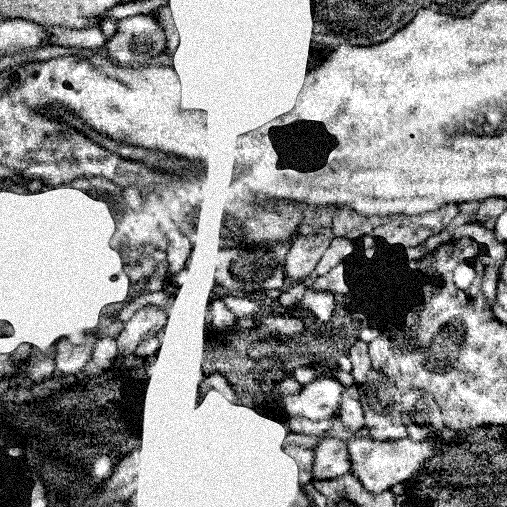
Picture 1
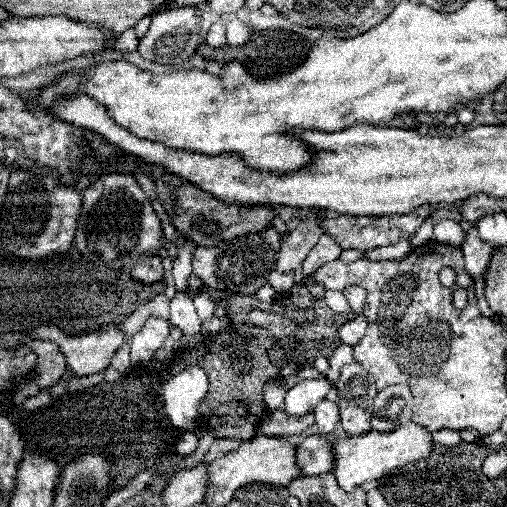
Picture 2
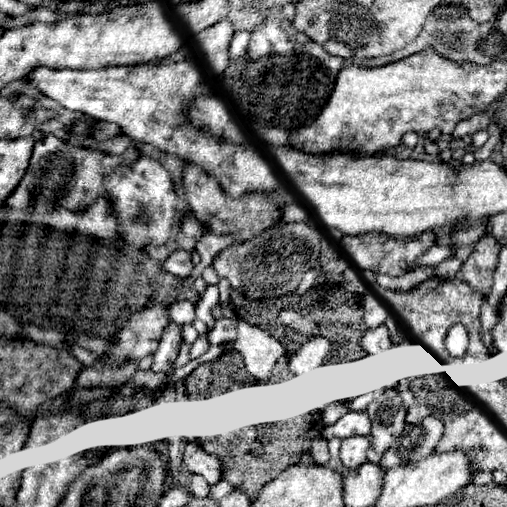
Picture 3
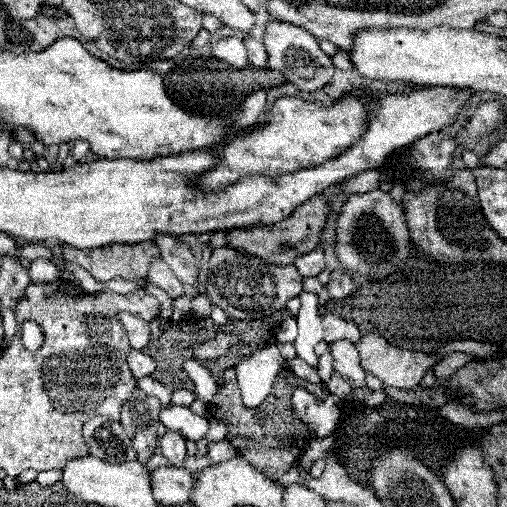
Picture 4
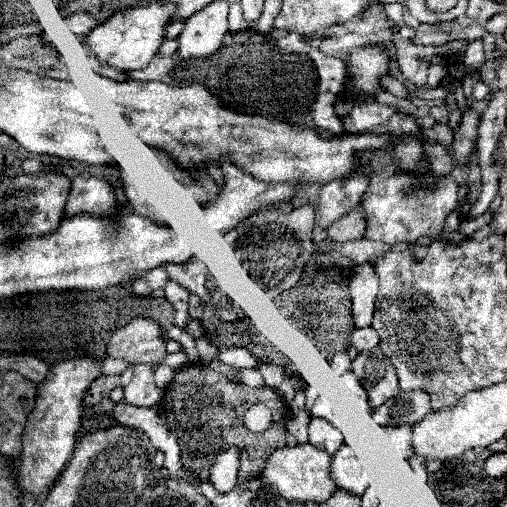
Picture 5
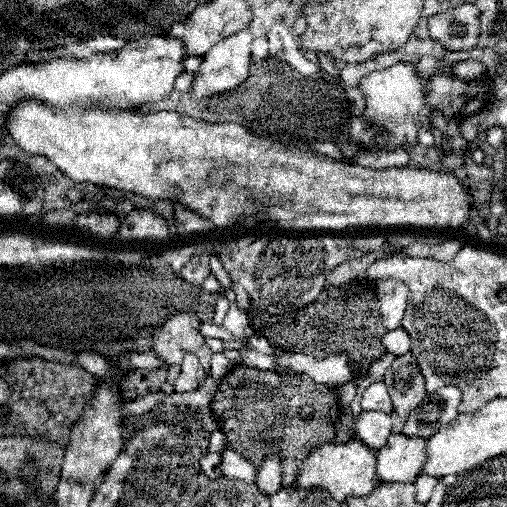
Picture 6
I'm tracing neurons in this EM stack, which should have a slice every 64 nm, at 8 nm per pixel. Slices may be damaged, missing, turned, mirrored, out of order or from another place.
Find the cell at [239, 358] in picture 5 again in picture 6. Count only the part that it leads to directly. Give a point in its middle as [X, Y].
[258, 343]

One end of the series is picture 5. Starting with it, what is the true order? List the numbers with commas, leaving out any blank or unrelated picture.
5, 6, 3, 4, 2, 1

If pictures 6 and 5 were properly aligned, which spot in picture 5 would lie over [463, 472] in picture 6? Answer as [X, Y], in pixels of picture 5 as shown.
[442, 462]

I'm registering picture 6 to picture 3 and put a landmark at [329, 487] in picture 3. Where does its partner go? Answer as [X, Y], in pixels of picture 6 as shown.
[354, 465]

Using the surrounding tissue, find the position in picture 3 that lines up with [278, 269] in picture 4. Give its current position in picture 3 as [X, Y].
[239, 253]

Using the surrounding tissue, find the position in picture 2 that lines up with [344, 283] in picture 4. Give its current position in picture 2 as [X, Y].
[145, 263]

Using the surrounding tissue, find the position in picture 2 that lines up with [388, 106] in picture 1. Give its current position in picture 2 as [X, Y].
[370, 98]

